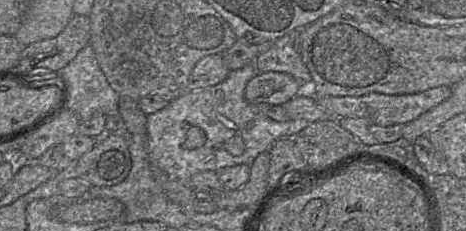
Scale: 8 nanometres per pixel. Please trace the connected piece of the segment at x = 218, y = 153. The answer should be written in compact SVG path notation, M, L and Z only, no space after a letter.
M254 62L230 70L221 83L192 90L169 101L169 104L147 115L147 153L150 166L166 172L183 184L203 171L218 171L239 164L251 165L256 157L283 137L294 137L310 122L305 119L279 122L261 113L257 105L249 104L244 91L258 71Z

